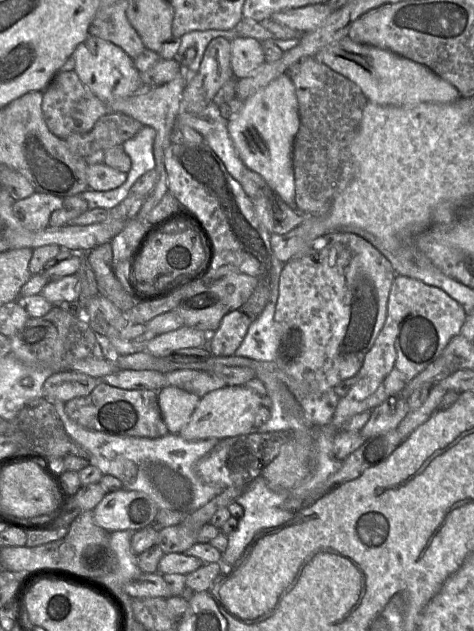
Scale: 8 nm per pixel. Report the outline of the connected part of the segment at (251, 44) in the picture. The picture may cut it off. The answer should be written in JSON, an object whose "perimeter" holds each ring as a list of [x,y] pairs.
{"perimeter":[[[234,37],[231,40],[231,67],[236,79],[253,75],[265,63],[260,41],[248,37]]]}

